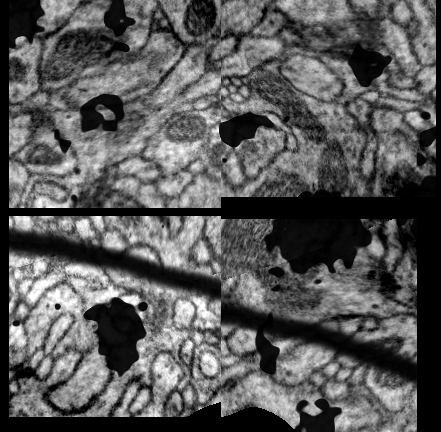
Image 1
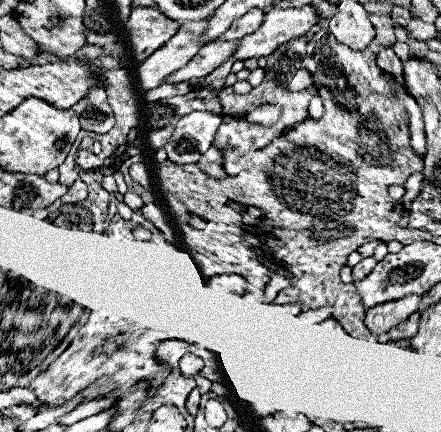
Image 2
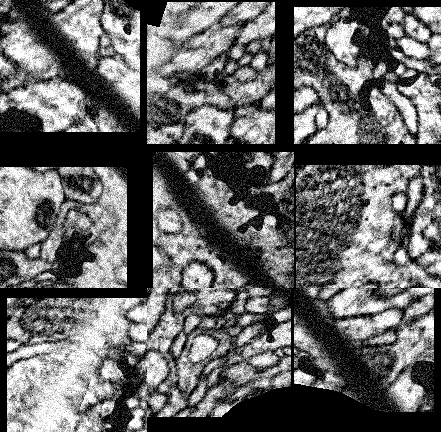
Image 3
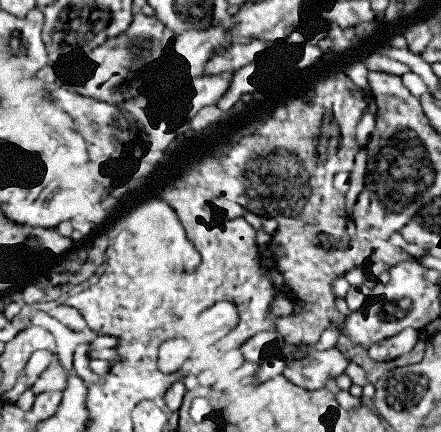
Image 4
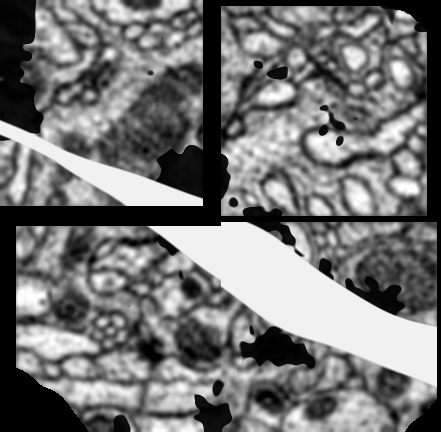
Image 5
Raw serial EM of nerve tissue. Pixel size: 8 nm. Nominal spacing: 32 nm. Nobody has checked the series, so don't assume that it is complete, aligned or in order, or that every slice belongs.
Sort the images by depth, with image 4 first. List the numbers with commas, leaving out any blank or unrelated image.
4, 1, 2, 3, 5

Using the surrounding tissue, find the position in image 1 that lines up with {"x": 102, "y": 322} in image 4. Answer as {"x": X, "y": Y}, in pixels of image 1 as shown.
{"x": 123, "y": 279}

